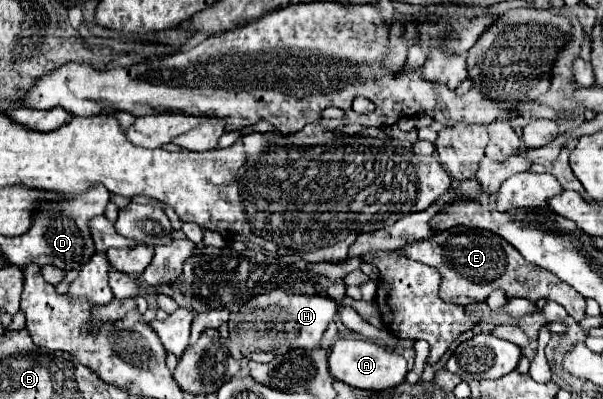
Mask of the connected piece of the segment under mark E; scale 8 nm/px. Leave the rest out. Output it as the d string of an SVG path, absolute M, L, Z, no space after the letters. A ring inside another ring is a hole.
M456 226L452 230L438 232L428 240L412 242L410 246L402 248L402 254L422 264L428 264L440 272L440 298L444 302L462 306L486 302L492 290L502 288L508 294L508 298L526 298L530 302L544 298L558 302L578 322L586 316L586 300L578 292L574 292L572 286L566 286L560 278L554 278L554 274L550 274L548 270L542 270L540 266L526 262L512 244L488 230Z

